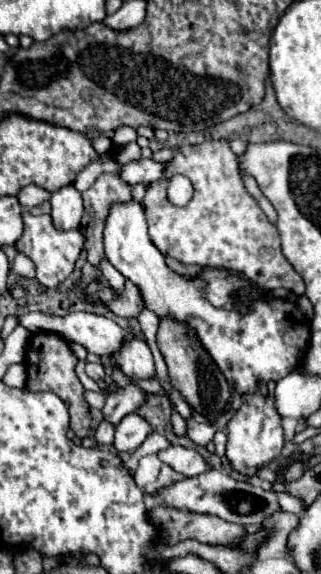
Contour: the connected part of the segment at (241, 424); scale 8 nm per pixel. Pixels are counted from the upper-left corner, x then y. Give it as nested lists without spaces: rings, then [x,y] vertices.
[[[253,394],[253,396],[243,396],[243,406],[239,412],[229,420],[227,424],[227,450],[225,456],[231,464],[233,470],[245,476],[253,476],[259,468],[275,460],[285,444],[283,438],[283,428],[281,428],[281,416],[275,410],[273,396],[263,396],[263,394]]]

